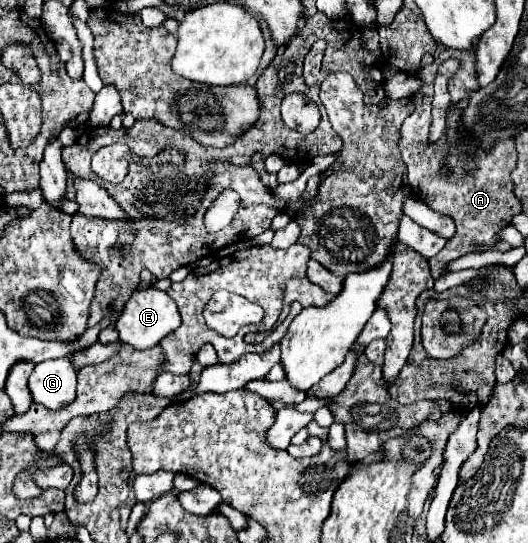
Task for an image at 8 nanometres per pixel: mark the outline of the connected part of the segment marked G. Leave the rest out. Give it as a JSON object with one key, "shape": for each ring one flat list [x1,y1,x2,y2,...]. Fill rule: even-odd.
{"shape":[[69,357,39,363,29,377,29,389,35,403,45,405,47,409,61,409,73,403,75,385,77,385,77,373]]}

